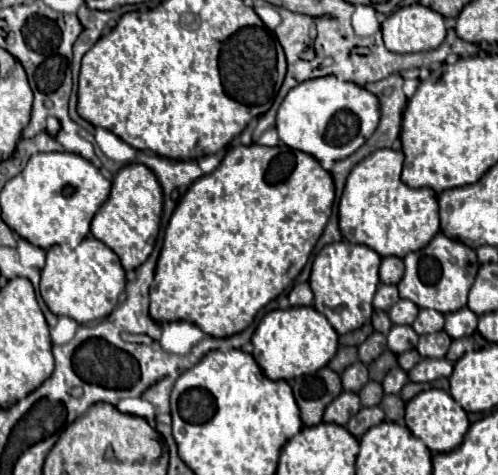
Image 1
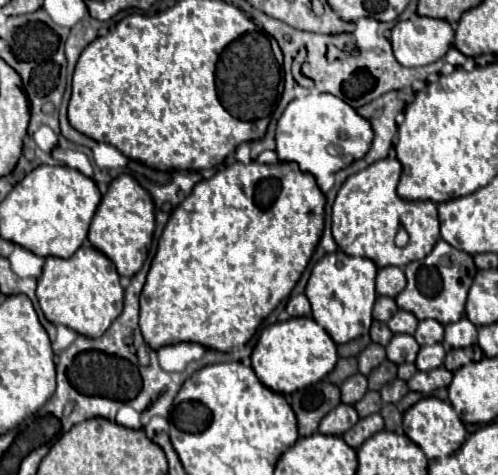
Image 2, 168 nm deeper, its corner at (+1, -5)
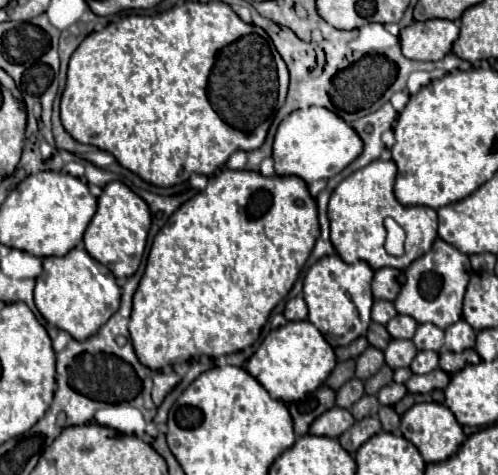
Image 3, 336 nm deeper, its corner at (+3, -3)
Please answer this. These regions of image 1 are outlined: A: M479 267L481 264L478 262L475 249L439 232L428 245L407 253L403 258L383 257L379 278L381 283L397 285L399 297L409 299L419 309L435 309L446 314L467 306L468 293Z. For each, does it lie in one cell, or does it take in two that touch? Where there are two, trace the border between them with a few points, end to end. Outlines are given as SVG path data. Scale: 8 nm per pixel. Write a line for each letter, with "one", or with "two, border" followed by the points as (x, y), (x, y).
A: two, border (403, 258), (403, 275), (397, 284)

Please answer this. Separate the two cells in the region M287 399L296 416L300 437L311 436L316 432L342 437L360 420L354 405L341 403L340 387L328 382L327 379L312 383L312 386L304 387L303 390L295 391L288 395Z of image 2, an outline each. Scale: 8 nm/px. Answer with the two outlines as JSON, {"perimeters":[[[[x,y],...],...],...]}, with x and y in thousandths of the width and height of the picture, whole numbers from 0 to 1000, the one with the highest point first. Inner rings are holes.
{"perimeters":[[[[649,798],[592,823],[576,840],[594,876],[602,920],[616,920],[635,914],[649,878],[685,848],[683,815]]],[[[683,848],[671,863],[657,869],[655,878],[649,878],[645,891],[641,891],[639,909],[687,920],[721,884],[711,853]]]]}

